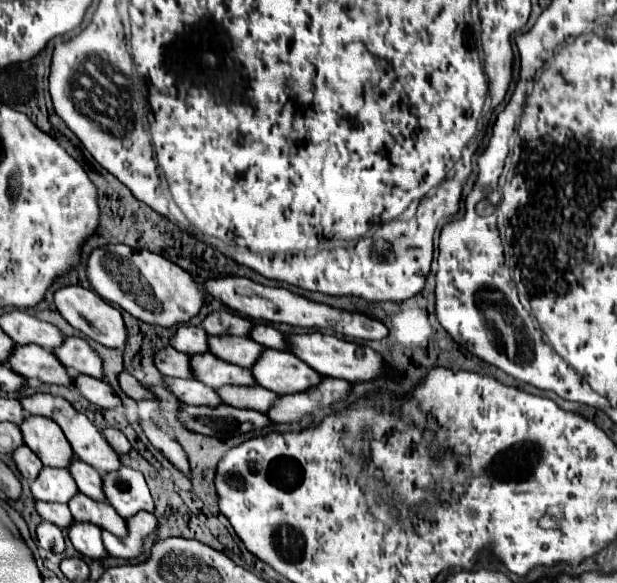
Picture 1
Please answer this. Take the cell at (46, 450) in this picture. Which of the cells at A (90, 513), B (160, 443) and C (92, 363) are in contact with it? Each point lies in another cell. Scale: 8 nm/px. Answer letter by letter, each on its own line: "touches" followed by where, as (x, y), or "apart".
A: apart
B: apart
C: apart

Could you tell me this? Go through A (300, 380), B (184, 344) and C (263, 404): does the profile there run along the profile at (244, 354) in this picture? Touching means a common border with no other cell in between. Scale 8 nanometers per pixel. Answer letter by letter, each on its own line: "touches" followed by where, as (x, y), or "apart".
A: touches (260, 356)
B: touches (208, 344)
C: apart

